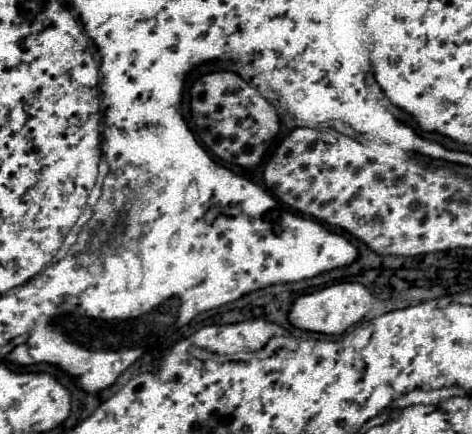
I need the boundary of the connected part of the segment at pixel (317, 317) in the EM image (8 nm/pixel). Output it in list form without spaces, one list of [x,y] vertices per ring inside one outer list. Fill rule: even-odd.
[[[338,282],[338,284],[326,286],[318,292],[298,296],[288,312],[288,320],[292,326],[306,330],[306,332],[340,336],[368,314],[370,304],[372,304],[372,294],[366,290],[366,286],[362,286],[358,282]]]

